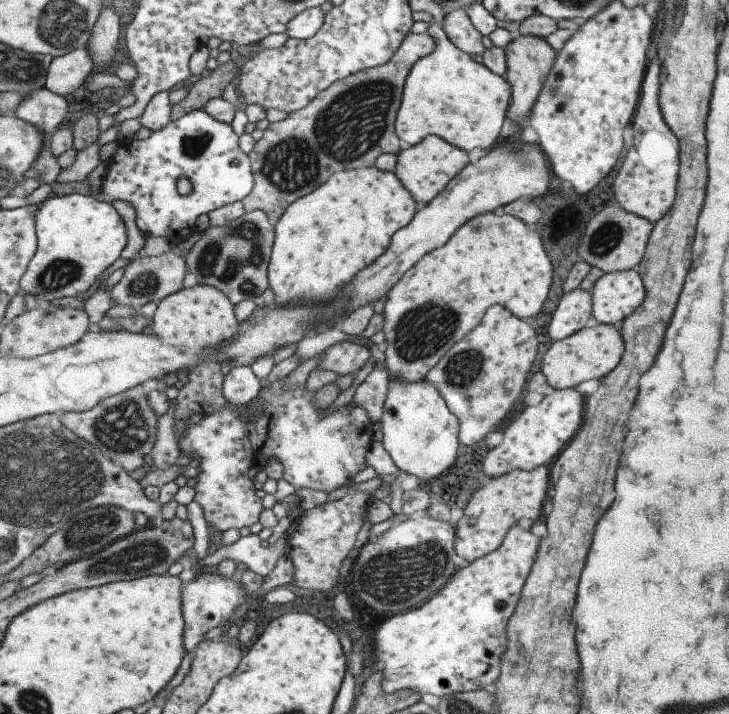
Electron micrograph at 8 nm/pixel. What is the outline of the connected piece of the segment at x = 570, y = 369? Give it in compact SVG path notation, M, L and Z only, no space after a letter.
M591 322L577 334L553 342L541 358L541 372L551 390L567 390L575 388L579 382L585 380L603 380L611 372L611 368L615 368L621 362L623 352L625 352L625 342L621 332L615 330L615 326Z

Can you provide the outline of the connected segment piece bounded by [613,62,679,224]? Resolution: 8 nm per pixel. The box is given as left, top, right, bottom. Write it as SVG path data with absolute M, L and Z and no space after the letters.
M651 62L643 76L643 82L641 82L643 94L639 96L639 104L635 108L633 142L631 142L631 148L625 152L625 158L613 180L613 194L617 204L623 210L649 220L651 224L661 220L673 206L675 194L677 194L677 178L679 178L679 152L677 152L679 144L659 114L657 74L659 74L659 66L657 62Z

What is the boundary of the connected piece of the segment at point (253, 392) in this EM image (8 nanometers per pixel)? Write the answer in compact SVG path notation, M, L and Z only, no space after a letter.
M231 368L225 378L225 398L235 408L245 408L253 404L261 396L261 378L253 372L253 368Z

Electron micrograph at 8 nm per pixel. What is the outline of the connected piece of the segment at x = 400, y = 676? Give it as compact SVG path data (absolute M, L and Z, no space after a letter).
M517 524L505 534L499 548L483 558L473 560L453 574L453 578L425 604L415 610L407 610L405 614L395 614L393 618L383 620L373 630L373 660L375 672L381 674L381 690L385 694L397 694L401 690L417 692L419 696L431 694L437 698L445 698L451 694L467 694L479 692L495 684L499 676L501 658L507 650L507 624L521 600L521 592L525 580L533 568L539 538L531 532L521 530Z

